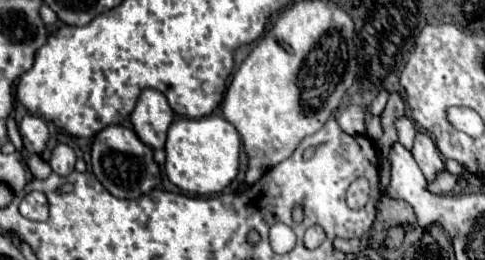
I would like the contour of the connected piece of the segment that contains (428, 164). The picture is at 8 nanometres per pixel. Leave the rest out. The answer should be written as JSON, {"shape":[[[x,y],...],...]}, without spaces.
{"shape":[[[417,131],[415,135],[415,143],[413,143],[413,149],[411,149],[417,165],[421,167],[423,175],[428,183],[435,179],[435,175],[445,169],[443,165],[443,155],[439,153],[433,137],[427,133],[427,131]]]}

